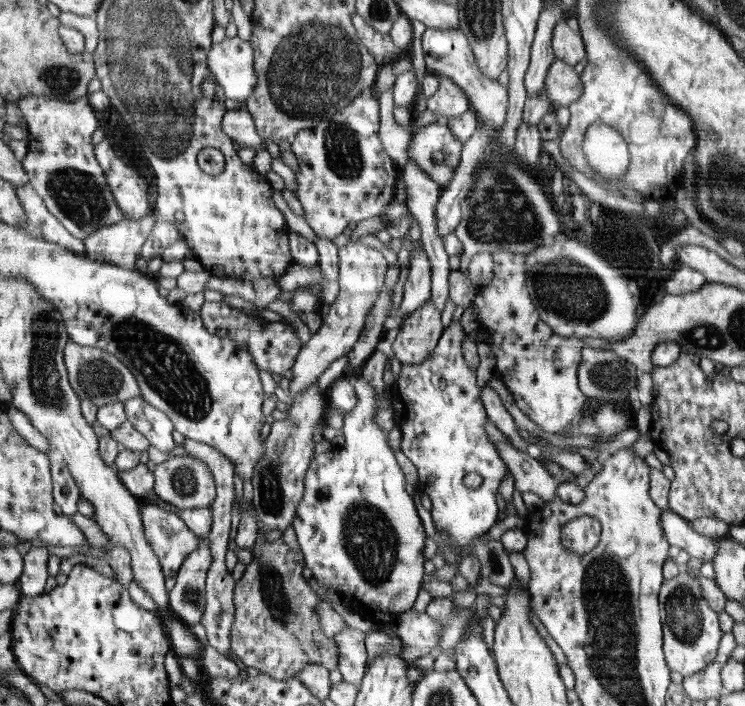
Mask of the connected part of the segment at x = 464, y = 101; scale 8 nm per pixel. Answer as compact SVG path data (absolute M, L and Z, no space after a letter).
M436 73L440 79L440 88L427 98L428 110L438 116L438 124L446 125L448 118L460 118L466 110L471 109L471 103L466 93L450 76Z

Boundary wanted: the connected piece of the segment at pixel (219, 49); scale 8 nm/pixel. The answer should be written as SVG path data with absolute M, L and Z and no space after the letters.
M238 36L226 38L221 43L213 42L212 50L208 51L208 68L211 69L213 80L217 87L230 100L238 100L246 107L248 97L256 90L259 76L255 70L255 50L250 42L241 40Z

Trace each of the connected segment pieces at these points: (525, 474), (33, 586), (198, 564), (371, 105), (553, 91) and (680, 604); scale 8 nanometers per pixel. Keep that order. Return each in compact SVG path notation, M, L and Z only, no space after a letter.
M488 419L484 424L486 437L499 453L500 459L508 466L515 480L518 492L536 492L546 503L558 498L556 486L558 482L546 473L544 466L528 453L520 453L504 434L495 428Z
M33 547L23 556L23 571L16 584L22 596L38 596L44 593L48 584L48 559L50 553L47 548Z
M208 535L199 538L198 550L187 556L176 573L176 584L170 593L171 610L189 626L198 624L207 608L206 580L212 556Z
M366 92L330 120L300 131L291 140L291 151L299 163L294 196L319 238L333 241L350 222L382 216L395 200L400 168L384 151L378 130L378 99Z
M555 59L548 69L544 89L553 108L557 108L576 103L584 92L584 84L572 65Z
M686 570L670 580L664 580L659 590L659 612L663 628L663 652L671 671L686 677L714 663L723 632L719 613L714 612L702 595L700 581Z

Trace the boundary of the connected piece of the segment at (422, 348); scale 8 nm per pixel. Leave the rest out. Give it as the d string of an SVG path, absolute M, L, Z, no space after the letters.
M432 298L420 308L414 310L406 320L400 322L392 349L400 363L420 365L435 352L444 326L440 324L440 310Z

